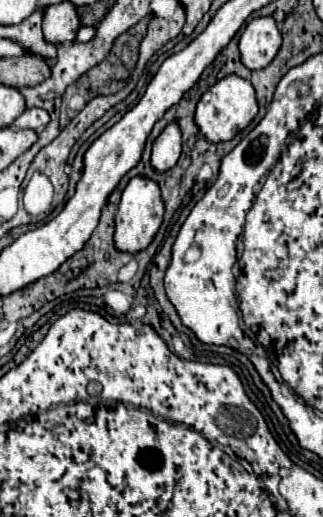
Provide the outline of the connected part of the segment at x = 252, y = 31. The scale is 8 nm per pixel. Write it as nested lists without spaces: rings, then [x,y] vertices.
[[[274,17],[252,19],[240,37],[242,63],[248,69],[262,69],[276,57],[280,45],[282,35]]]

